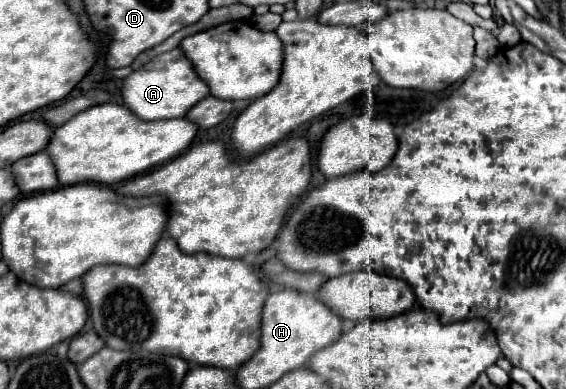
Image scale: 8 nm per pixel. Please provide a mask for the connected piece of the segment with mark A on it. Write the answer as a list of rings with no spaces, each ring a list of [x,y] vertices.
[[[181,48],[155,56],[151,62],[147,62],[147,66],[133,72],[123,82],[125,106],[131,108],[131,112],[145,122],[185,116],[187,110],[191,110],[191,106],[195,106],[205,96],[209,96],[209,86],[193,70],[193,64]]]

